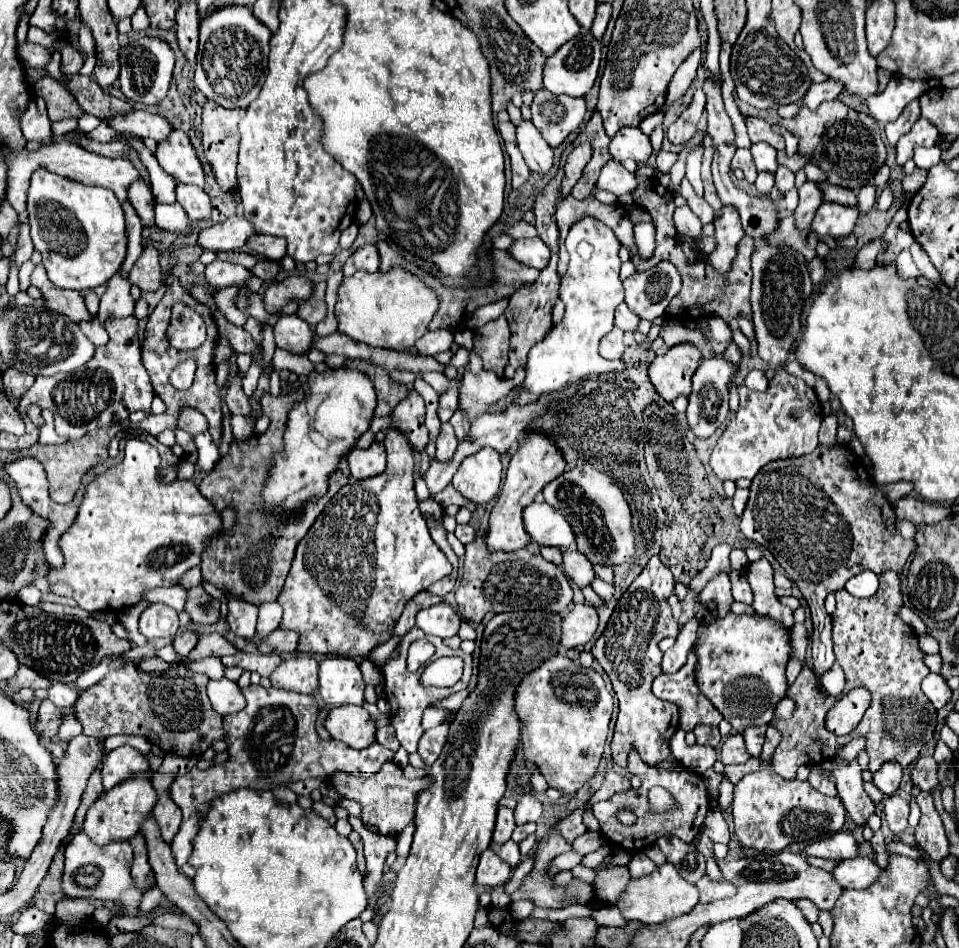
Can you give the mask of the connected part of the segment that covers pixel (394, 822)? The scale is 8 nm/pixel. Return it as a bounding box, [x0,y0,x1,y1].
[331,762,431,838]

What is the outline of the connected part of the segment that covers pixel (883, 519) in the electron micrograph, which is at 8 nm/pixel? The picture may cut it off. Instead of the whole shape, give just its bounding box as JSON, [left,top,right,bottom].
[741,442,915,674]

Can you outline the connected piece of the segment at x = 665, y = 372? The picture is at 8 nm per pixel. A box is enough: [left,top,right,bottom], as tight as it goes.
[649,344,703,402]

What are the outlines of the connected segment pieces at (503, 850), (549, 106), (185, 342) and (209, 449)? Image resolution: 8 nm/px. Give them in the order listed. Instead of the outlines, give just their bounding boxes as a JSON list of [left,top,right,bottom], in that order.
[[489,840,521,868],[531,88,585,148],[167,304,205,350],[194,431,220,472]]

